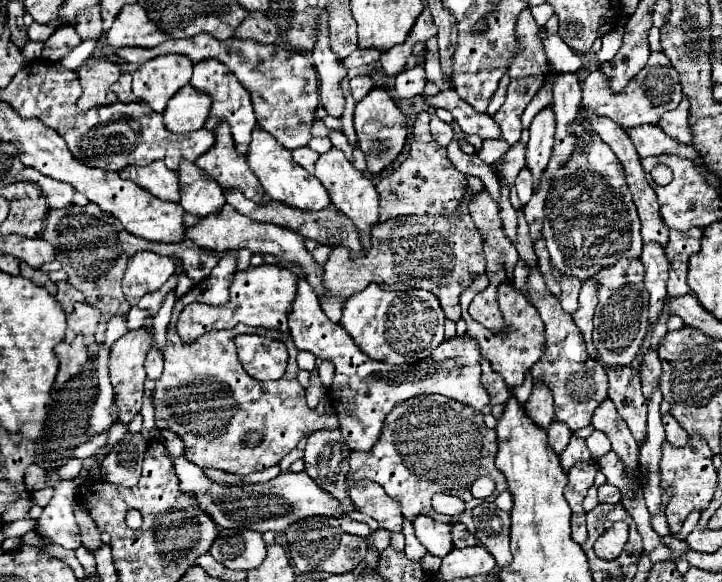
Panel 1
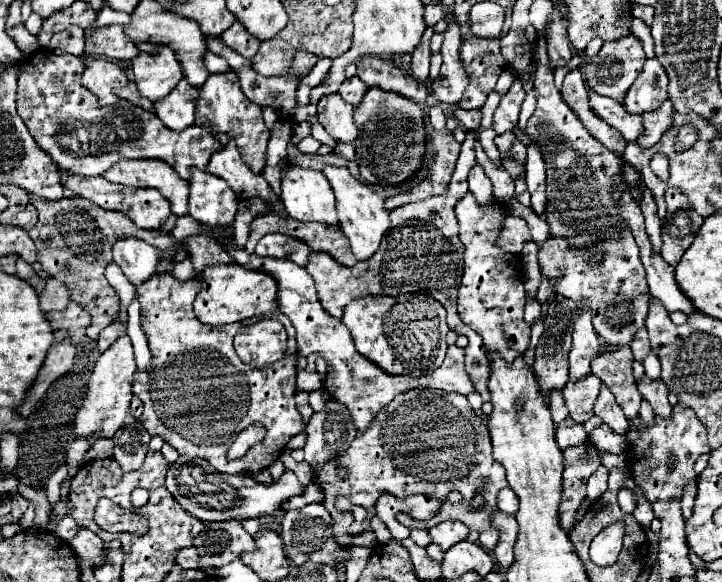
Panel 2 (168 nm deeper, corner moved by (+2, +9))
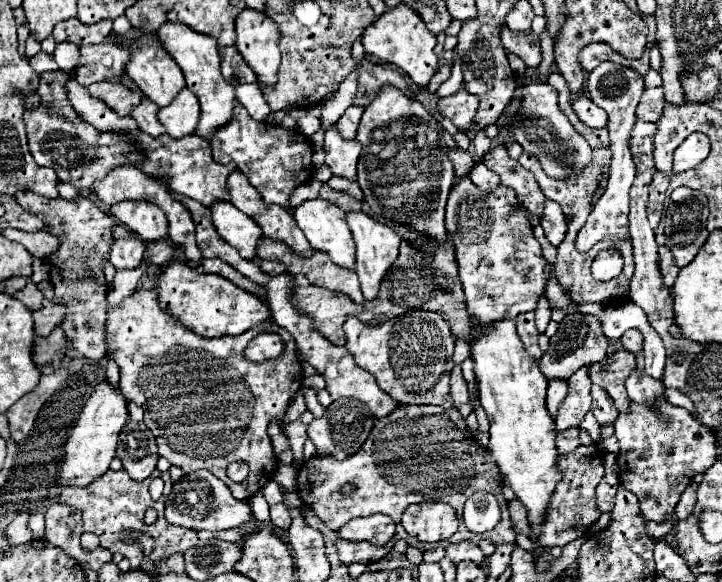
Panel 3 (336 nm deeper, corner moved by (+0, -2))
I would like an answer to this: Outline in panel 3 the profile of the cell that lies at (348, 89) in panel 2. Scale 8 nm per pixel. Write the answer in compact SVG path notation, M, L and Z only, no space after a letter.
M349 106L347 108L347 112L337 122L337 130L339 130L341 138L345 138L345 140L353 140L355 138L361 114L363 114L363 108L357 108L357 106Z

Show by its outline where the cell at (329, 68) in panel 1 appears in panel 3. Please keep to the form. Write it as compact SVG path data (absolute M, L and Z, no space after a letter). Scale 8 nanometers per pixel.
M337 128L325 132L325 164L335 176L357 180L357 160L361 154L361 144L357 140L341 140Z

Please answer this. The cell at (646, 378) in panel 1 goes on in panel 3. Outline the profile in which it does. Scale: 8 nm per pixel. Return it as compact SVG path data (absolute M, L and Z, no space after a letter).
M631 328L621 336L621 344L623 344L625 350L629 350L633 354L639 354L641 348L643 348L643 336L637 328Z

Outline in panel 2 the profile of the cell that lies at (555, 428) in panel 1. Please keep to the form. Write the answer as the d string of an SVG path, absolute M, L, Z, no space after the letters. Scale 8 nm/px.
M555 391L551 393L551 403L549 403L549 409L551 409L551 415L553 415L553 421L555 425L563 423L567 419L567 407L563 405L563 397L561 397L561 391Z

